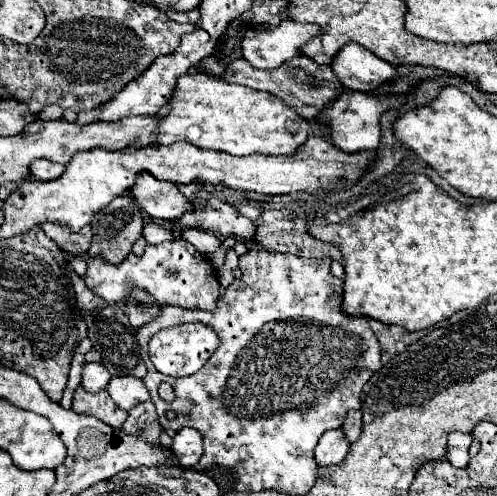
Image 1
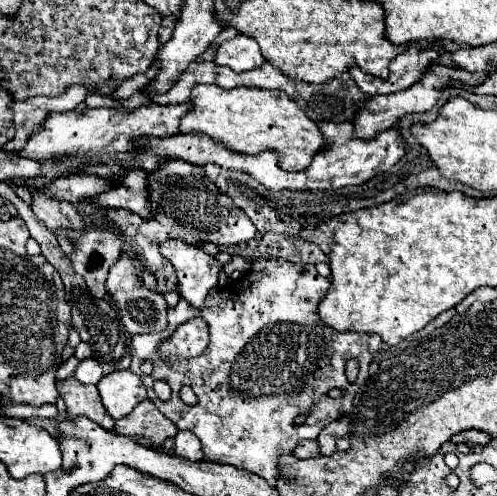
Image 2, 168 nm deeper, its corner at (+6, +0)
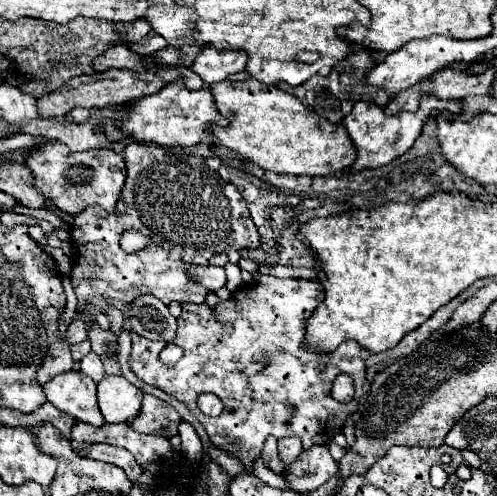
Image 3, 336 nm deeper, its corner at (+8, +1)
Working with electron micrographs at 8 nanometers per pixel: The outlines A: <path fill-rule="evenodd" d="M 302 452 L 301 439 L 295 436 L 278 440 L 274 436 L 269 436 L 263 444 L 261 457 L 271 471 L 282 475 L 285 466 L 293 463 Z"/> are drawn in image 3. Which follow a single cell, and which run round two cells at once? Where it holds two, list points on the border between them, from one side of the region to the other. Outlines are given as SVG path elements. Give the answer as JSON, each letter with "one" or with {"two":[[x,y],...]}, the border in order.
{"A":{"two":[[277,440],[277,457],[285,465]]}}

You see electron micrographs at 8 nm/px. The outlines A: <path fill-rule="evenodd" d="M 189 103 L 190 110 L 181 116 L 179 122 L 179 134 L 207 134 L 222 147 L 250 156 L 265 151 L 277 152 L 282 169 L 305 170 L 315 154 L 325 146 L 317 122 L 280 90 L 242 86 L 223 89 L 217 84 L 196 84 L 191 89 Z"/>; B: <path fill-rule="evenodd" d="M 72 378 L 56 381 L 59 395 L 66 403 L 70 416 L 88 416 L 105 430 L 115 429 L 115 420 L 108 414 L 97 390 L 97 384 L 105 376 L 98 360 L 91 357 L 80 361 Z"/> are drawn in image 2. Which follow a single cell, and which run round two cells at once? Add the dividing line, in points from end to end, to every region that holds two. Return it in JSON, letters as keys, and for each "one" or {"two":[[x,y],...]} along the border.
{"A":"one","B":{"two":[[73,377],[81,383],[96,385]]}}

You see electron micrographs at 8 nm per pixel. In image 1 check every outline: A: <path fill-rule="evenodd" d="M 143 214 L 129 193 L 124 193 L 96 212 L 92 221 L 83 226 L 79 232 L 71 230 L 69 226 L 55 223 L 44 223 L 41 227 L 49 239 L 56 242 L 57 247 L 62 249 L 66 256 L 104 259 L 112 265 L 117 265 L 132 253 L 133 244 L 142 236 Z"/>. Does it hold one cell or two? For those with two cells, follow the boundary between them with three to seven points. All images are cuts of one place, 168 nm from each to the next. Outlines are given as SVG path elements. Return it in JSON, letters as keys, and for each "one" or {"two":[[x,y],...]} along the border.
{"A":{"two":[[90,223],[92,236],[85,252],[87,257]]}}

